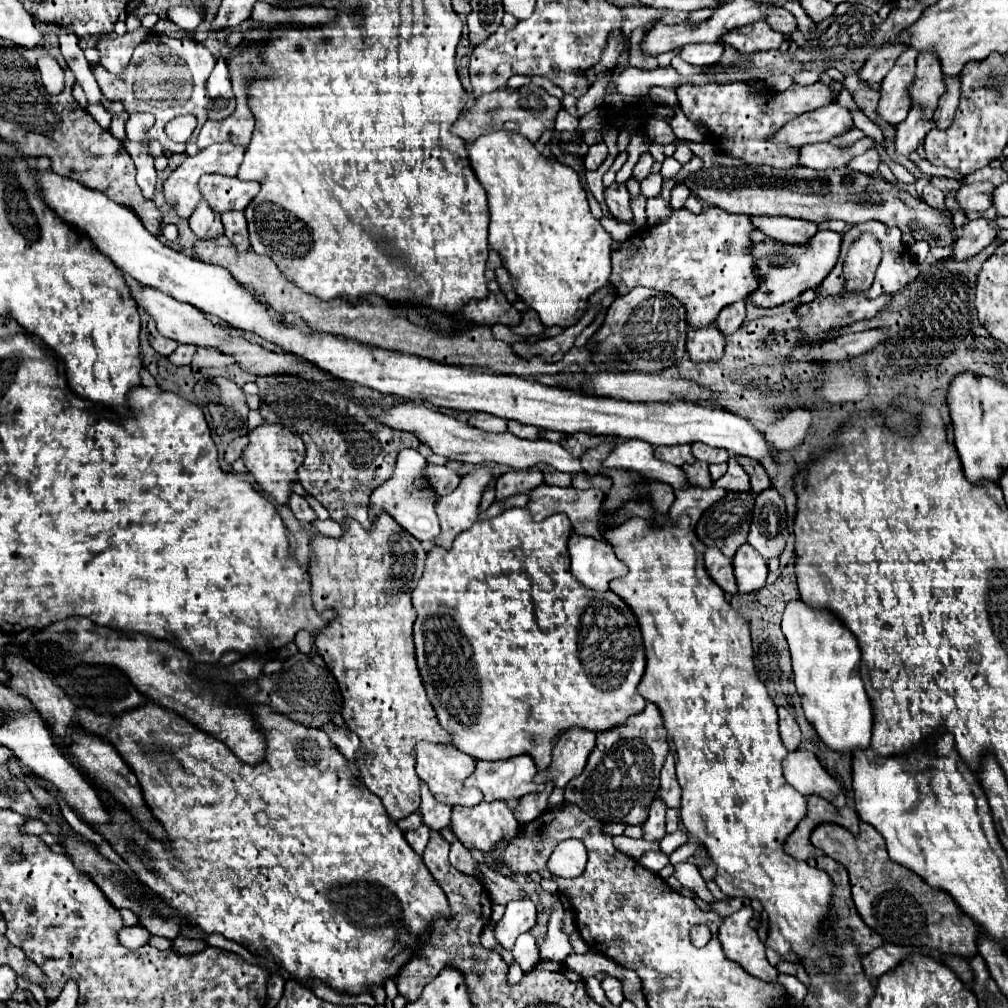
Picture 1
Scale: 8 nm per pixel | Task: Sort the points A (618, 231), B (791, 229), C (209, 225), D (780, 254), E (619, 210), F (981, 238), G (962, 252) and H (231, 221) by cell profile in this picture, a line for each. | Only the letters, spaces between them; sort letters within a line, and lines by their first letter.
A
B
C
D
E
F G
H

